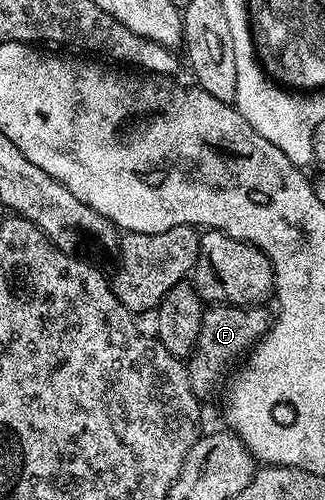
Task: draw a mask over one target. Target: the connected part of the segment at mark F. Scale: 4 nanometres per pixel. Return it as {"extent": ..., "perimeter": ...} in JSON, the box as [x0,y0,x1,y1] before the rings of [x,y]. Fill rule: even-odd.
{"extent":[186,303,271,399],"perimeter":[[[214,303],[203,312],[199,337],[196,339],[193,352],[190,353],[186,365],[192,383],[192,391],[199,399],[212,396],[217,391],[218,384],[220,384],[220,389],[231,372],[230,364],[238,360],[241,362],[249,354],[250,350],[254,348],[254,344],[270,330],[271,320],[271,310],[269,313],[266,307]]]}

